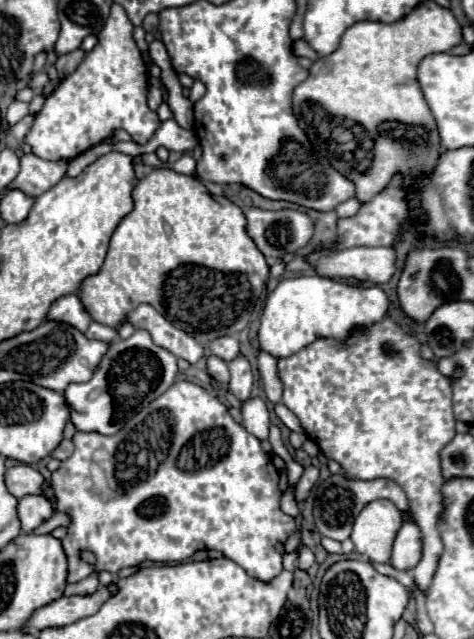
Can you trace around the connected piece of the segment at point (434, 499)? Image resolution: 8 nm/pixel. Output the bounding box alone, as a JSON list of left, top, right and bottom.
[277,316,455,594]

